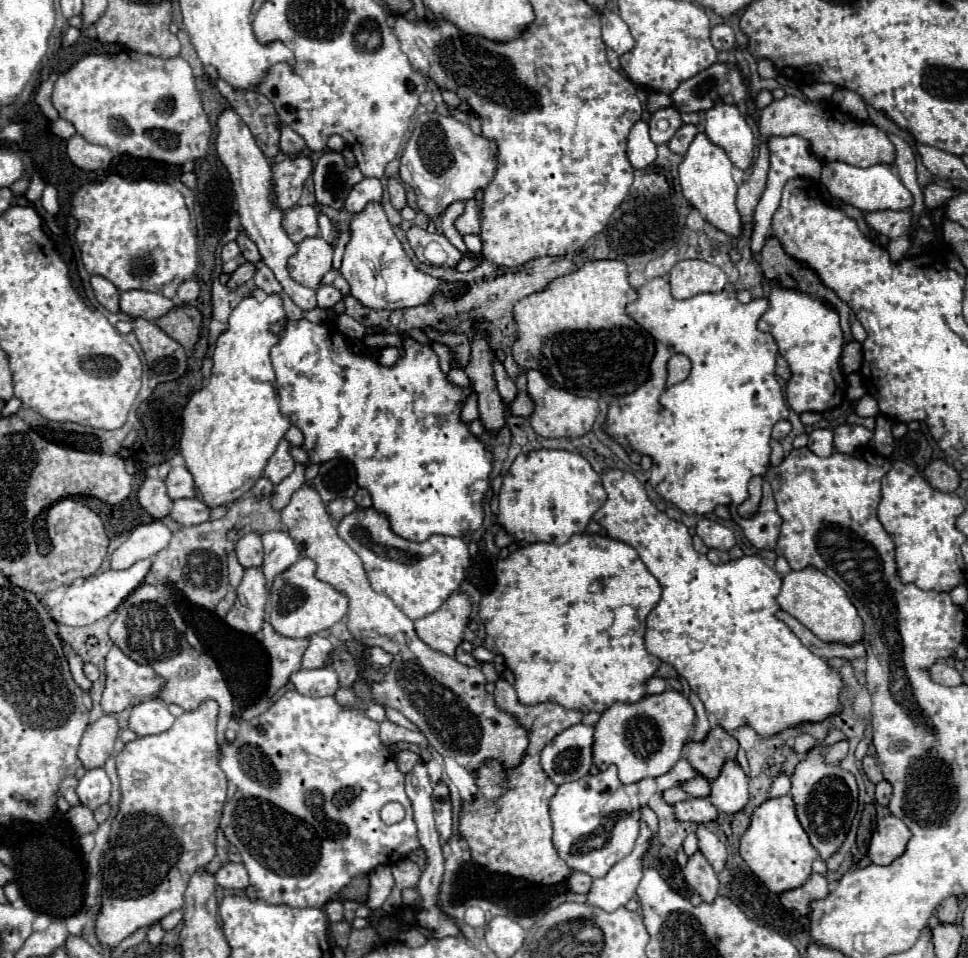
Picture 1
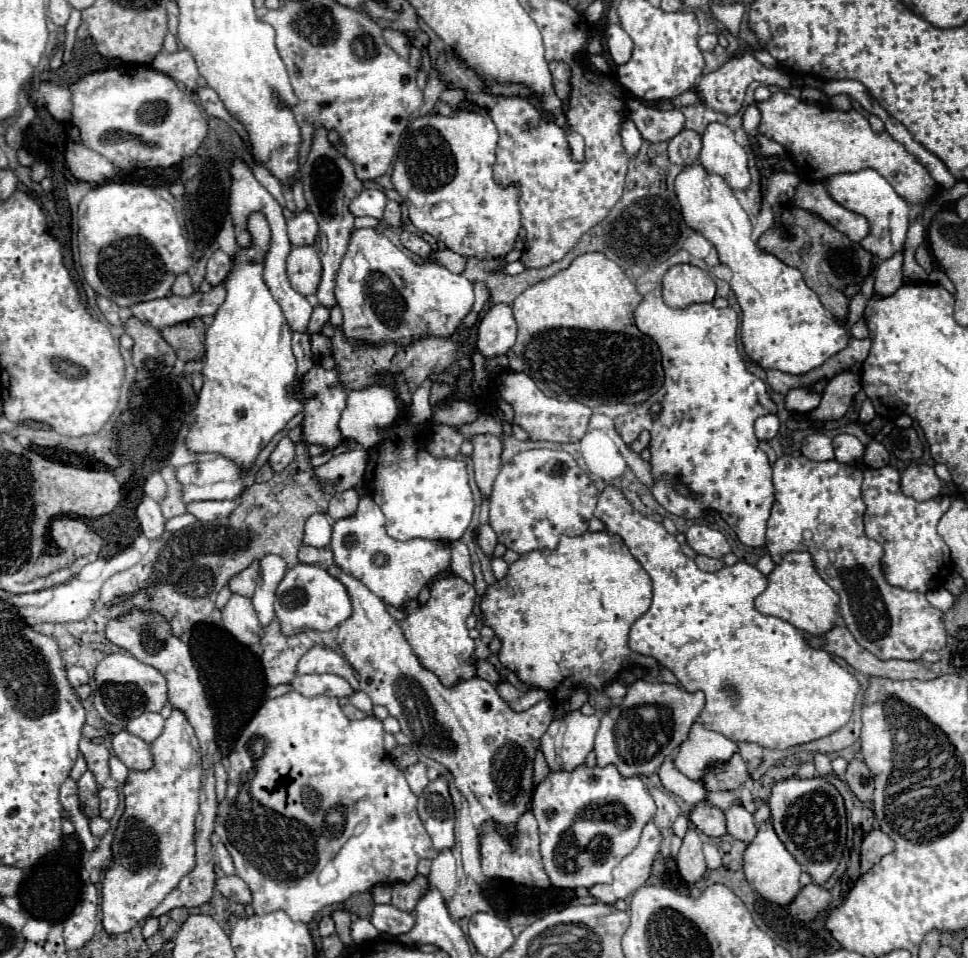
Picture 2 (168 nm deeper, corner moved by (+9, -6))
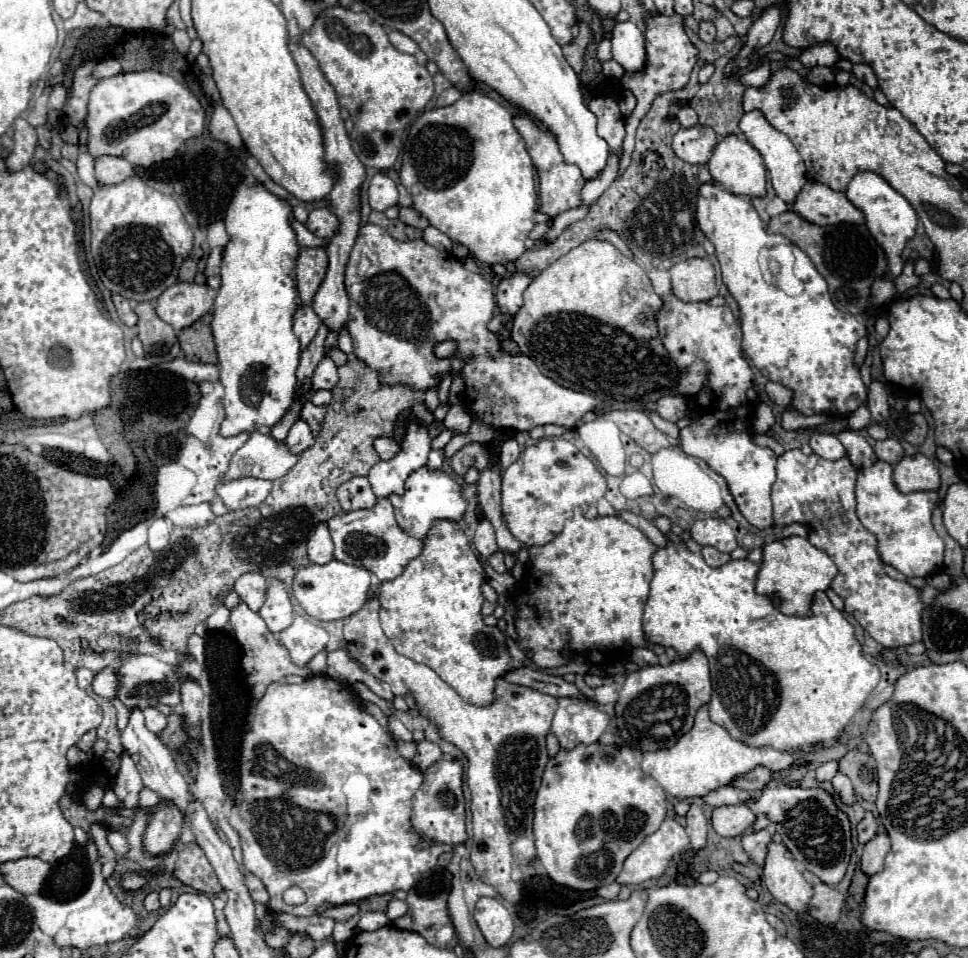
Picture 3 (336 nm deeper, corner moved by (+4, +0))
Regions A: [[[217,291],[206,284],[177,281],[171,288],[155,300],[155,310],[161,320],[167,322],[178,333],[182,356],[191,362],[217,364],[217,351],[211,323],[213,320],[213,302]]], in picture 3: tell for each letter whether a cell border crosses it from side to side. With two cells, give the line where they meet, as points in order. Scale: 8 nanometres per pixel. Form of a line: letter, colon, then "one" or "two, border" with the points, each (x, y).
A: two, border (211, 312), (204, 313), (178, 333)

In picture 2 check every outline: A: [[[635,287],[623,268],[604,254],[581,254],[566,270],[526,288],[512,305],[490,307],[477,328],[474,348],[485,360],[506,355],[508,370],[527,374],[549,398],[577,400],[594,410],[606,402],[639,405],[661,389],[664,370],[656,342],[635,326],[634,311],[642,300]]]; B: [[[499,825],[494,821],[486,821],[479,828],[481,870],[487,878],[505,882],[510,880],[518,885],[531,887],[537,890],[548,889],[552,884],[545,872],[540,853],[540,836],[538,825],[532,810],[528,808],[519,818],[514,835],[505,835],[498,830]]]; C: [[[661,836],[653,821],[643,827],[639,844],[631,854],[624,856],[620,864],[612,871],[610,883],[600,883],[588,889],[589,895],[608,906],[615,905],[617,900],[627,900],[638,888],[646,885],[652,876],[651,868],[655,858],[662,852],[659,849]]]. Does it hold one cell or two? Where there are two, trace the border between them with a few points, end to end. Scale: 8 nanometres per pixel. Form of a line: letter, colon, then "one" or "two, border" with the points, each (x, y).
A: two, border (512, 305), (512, 318), (516, 324), (516, 335), (514, 344), (506, 354)
B: one
C: one

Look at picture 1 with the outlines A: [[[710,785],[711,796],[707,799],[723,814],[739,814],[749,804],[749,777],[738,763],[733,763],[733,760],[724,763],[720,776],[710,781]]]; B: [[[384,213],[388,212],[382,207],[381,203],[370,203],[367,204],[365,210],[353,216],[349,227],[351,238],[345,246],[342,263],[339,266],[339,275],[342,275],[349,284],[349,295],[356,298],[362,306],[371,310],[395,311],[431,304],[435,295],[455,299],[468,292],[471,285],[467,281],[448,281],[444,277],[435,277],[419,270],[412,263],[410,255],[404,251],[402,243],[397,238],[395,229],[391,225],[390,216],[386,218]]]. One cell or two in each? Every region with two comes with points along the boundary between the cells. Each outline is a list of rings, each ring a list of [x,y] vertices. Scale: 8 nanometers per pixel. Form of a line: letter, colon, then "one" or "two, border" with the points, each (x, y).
A: one
B: one

